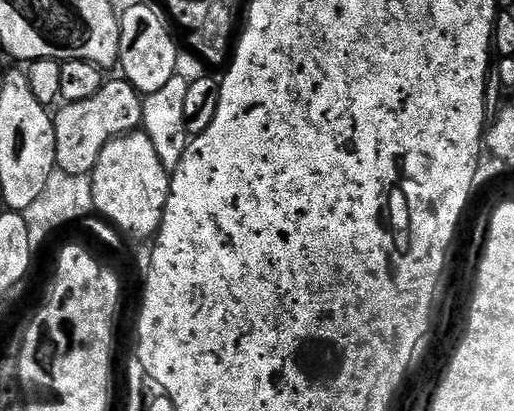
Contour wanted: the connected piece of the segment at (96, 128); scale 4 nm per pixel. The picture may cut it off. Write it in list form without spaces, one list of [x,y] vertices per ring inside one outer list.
[[[107,78],[96,93],[96,97],[88,97],[88,101],[62,103],[53,116],[56,129],[56,167],[64,173],[90,175],[96,161],[104,149],[116,137],[128,135],[142,126],[142,100],[127,79]]]

